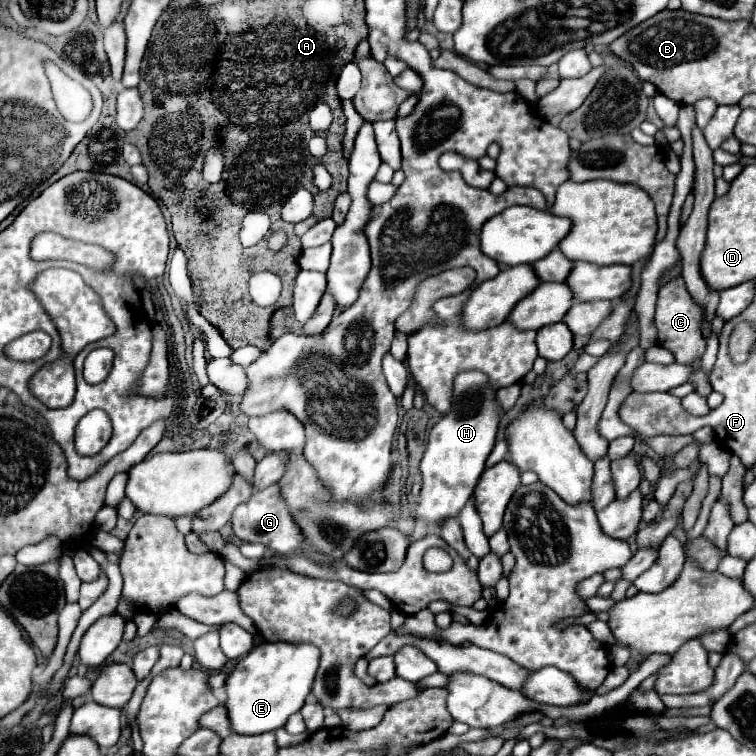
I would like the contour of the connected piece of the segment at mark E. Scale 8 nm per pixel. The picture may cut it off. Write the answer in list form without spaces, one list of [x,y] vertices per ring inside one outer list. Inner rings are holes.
[[[263,642],[237,662],[225,680],[227,716],[231,732],[243,736],[257,736],[275,732],[285,726],[291,714],[299,712],[319,666],[319,650],[311,644],[271,644]]]

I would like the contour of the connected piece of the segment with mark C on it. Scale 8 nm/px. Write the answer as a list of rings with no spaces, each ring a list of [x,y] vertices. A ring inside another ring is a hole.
[[[681,276],[671,280],[669,284],[665,284],[659,290],[659,298],[657,298],[657,310],[655,310],[655,326],[657,326],[657,332],[659,332],[657,334],[657,344],[671,350],[679,364],[693,364],[693,362],[701,360],[701,356],[705,352],[705,346],[707,346],[707,342],[701,336],[703,316],[705,316],[705,308],[699,306],[691,298],[691,294],[687,292]]]

